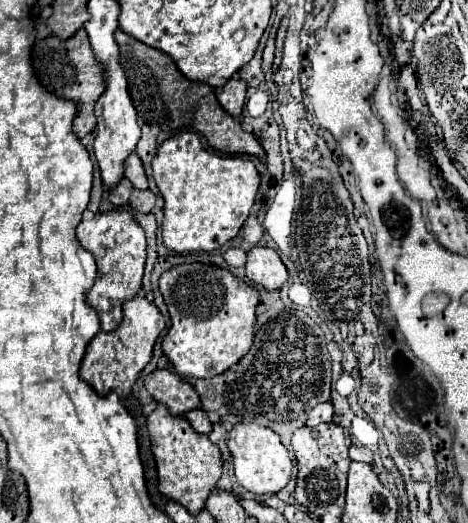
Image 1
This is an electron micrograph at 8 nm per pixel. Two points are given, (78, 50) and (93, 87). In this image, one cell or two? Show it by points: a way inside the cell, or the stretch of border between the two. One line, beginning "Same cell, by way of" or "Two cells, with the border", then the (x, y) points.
Same cell, by way of (96, 85)

